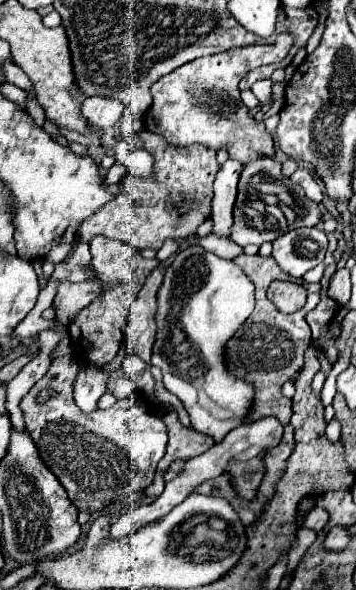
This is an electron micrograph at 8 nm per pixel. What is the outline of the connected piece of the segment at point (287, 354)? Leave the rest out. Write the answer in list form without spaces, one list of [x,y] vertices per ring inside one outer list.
[[[241,254],[233,258],[233,262],[239,264],[247,276],[251,276],[255,284],[257,304],[249,320],[243,324],[243,328],[227,344],[227,368],[235,376],[241,376],[243,380],[251,380],[255,384],[255,402],[249,416],[261,416],[261,418],[275,416],[285,426],[291,420],[293,410],[291,410],[291,400],[283,396],[281,386],[303,368],[303,352],[309,346],[309,336],[311,336],[309,324],[305,322],[305,314],[319,303],[321,286],[305,282],[308,296],[304,307],[295,314],[281,314],[275,308],[275,304],[267,298],[267,286],[273,280],[291,280],[281,272],[277,262],[271,256],[263,258],[259,254],[255,256]]]

